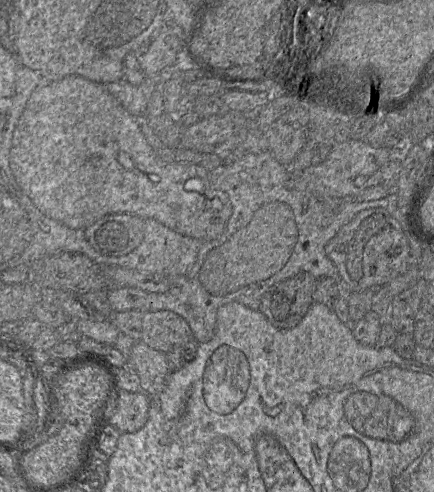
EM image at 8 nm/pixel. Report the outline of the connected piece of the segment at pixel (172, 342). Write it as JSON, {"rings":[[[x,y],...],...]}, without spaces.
{"rings":[[[160,310],[142,313],[142,341],[150,348],[169,354],[194,339],[188,323],[178,314]]]}

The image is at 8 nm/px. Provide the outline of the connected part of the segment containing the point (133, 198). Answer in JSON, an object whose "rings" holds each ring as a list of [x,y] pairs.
{"rings":[[[70,75],[60,80],[49,82],[37,87],[31,94],[25,109],[14,130],[12,147],[9,154],[9,165],[12,174],[22,191],[33,204],[46,216],[72,229],[85,230],[96,221],[110,214],[131,214],[145,219],[153,219],[167,228],[197,239],[201,242],[215,240],[225,231],[233,209],[231,202],[224,191],[214,190],[209,185],[209,171],[191,163],[168,163],[160,161],[154,149],[147,142],[139,122],[121,103],[107,90],[105,83],[98,83],[82,76]]]}

